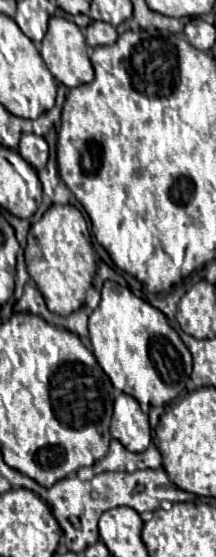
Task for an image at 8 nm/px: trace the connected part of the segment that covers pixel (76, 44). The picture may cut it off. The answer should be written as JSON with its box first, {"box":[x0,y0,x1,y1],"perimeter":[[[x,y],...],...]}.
{"box":[40,16,94,88],"perimeter":[[[52,16],[48,22],[48,32],[42,40],[42,48],[40,48],[42,60],[48,66],[48,70],[52,72],[52,76],[62,82],[68,88],[76,88],[80,84],[88,84],[94,80],[94,68],[92,62],[88,58],[88,46],[86,46],[86,38],[80,32],[80,28],[64,18],[56,18]]]}

